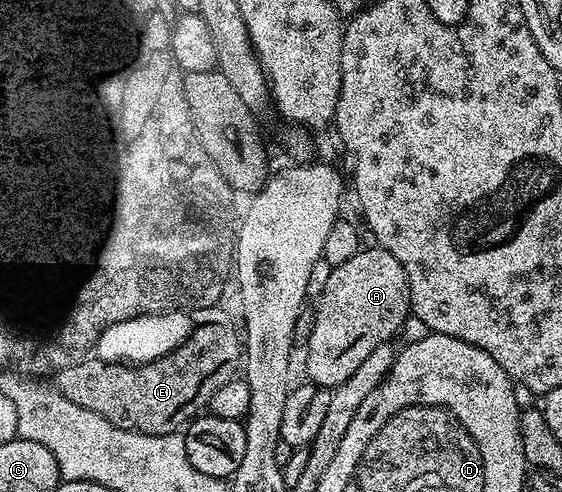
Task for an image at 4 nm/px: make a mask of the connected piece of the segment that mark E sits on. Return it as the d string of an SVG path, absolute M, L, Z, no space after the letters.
M211 312L209 323L193 326L189 337L169 355L149 363L107 363L85 357L79 363L57 371L55 390L66 401L106 417L118 429L147 435L171 435L197 418L211 404L214 393L237 378L242 367L242 335L226 312Z

